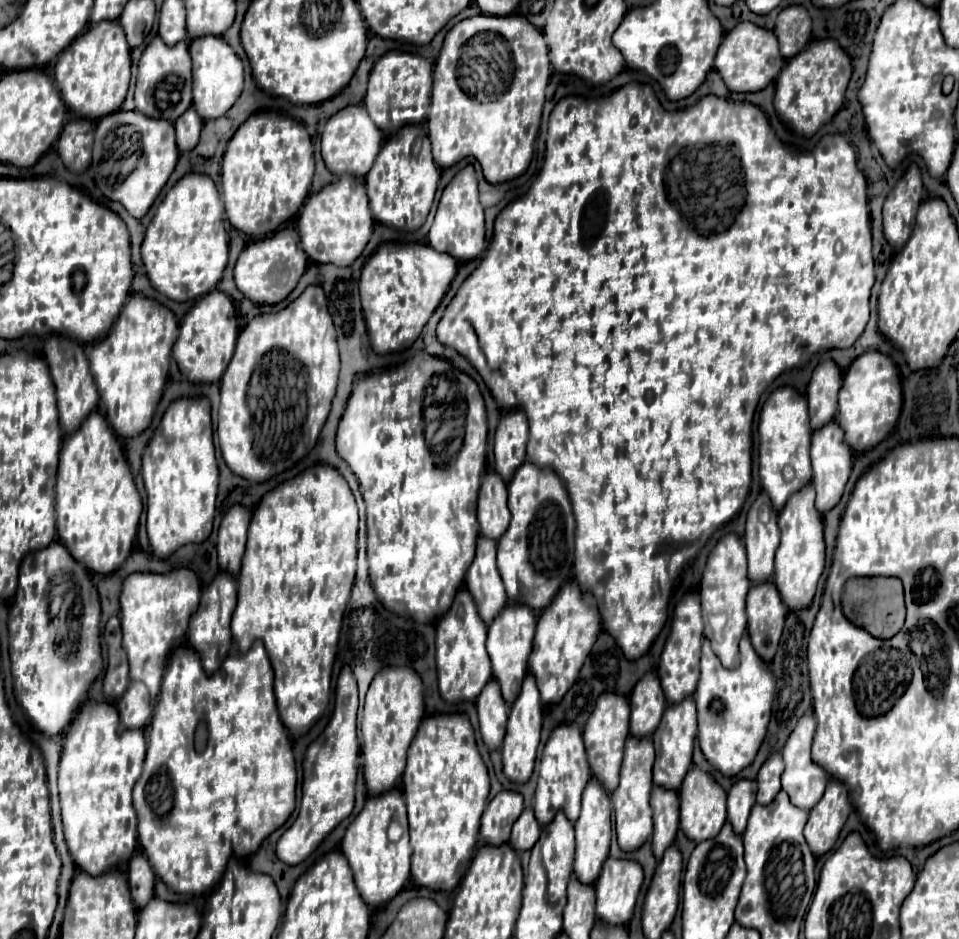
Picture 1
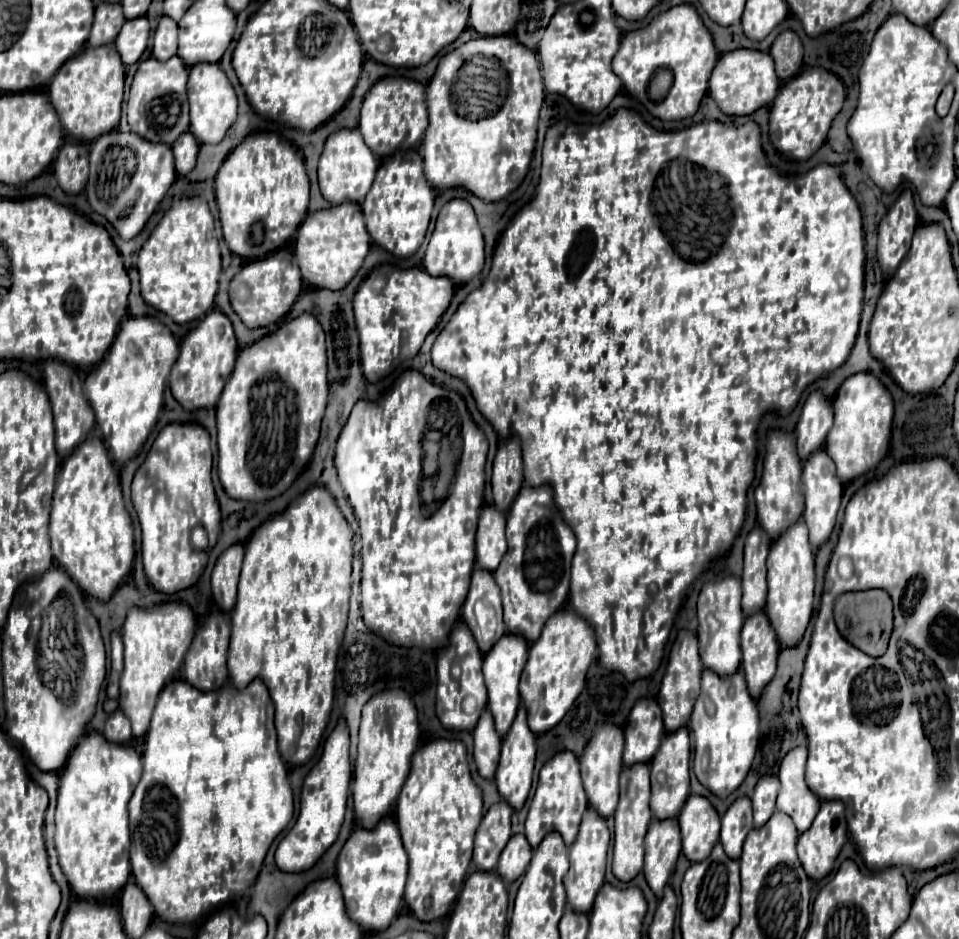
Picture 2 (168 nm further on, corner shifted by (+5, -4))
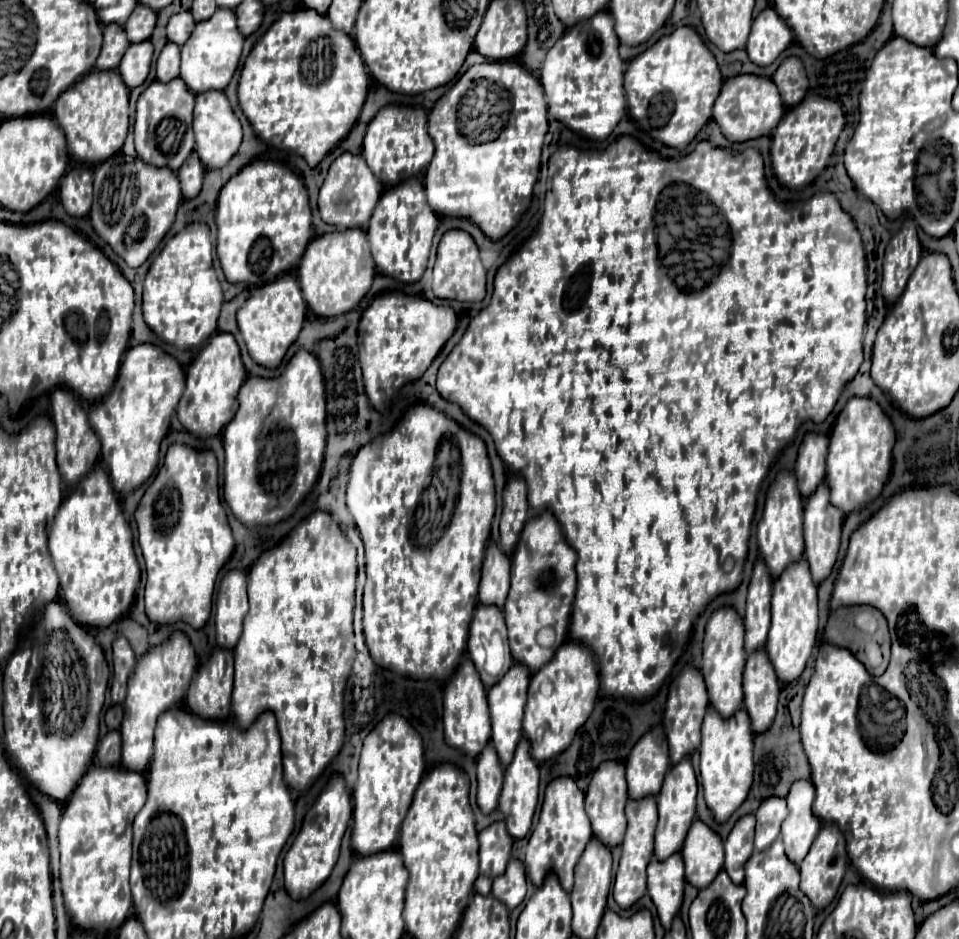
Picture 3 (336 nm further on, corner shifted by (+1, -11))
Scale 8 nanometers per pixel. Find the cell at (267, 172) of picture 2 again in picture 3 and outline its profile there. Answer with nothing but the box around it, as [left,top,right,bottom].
[216,159,312,285]

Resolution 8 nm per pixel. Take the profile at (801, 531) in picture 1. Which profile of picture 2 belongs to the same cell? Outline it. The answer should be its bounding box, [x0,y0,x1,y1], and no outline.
[766,518,814,648]

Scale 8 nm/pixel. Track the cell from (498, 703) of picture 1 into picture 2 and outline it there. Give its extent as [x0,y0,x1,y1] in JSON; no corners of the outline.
[474,710,502,778]

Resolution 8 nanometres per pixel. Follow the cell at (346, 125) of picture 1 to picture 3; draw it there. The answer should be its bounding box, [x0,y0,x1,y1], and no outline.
[318,151,382,229]

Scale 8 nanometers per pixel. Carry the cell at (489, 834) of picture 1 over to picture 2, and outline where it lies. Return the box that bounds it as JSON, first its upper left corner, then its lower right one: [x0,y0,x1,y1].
[474,802,512,872]

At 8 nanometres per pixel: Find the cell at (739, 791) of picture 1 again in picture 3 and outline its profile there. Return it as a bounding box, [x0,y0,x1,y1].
[724,813,756,885]

